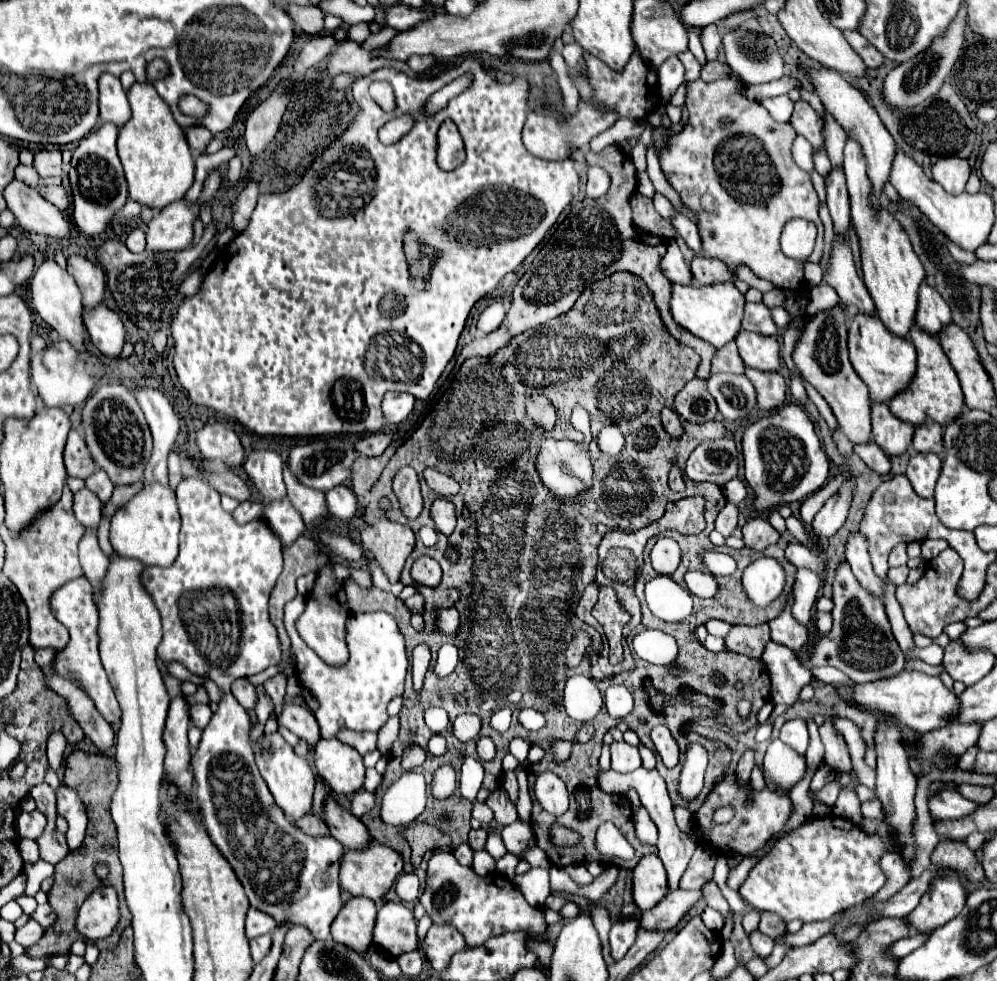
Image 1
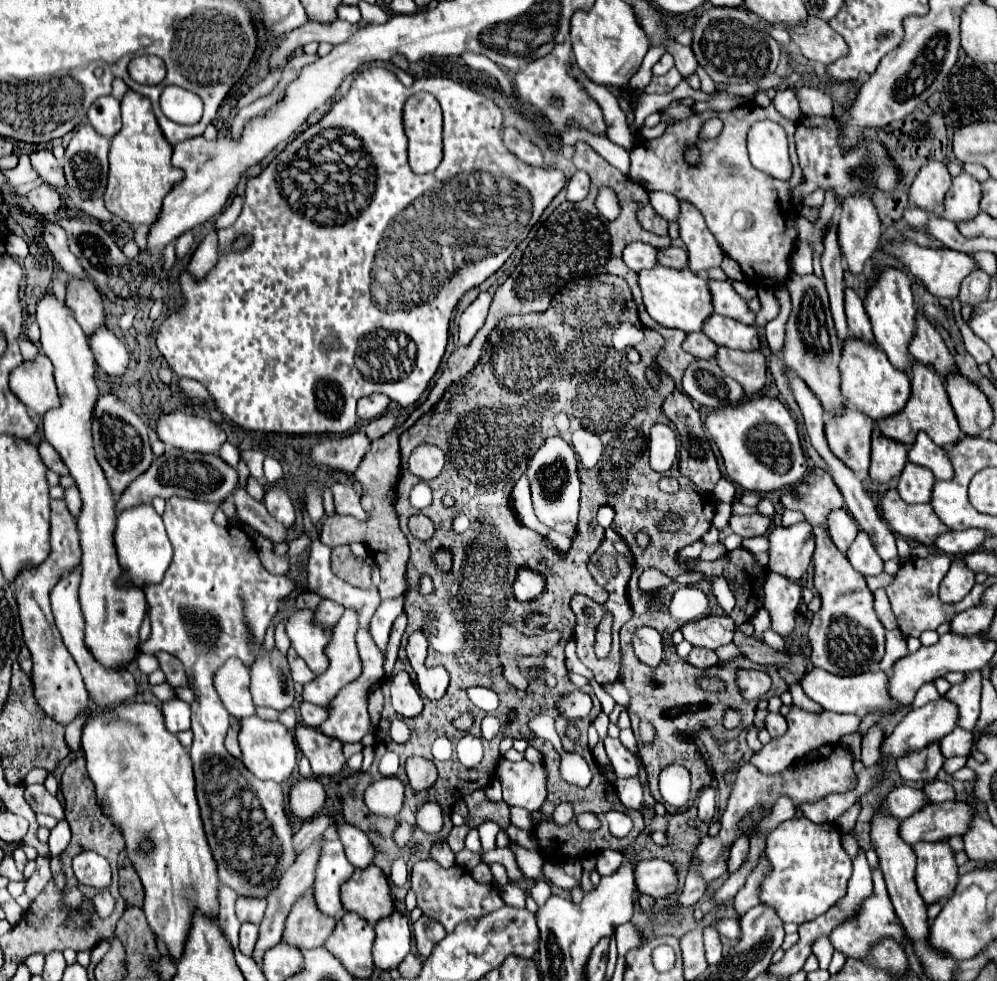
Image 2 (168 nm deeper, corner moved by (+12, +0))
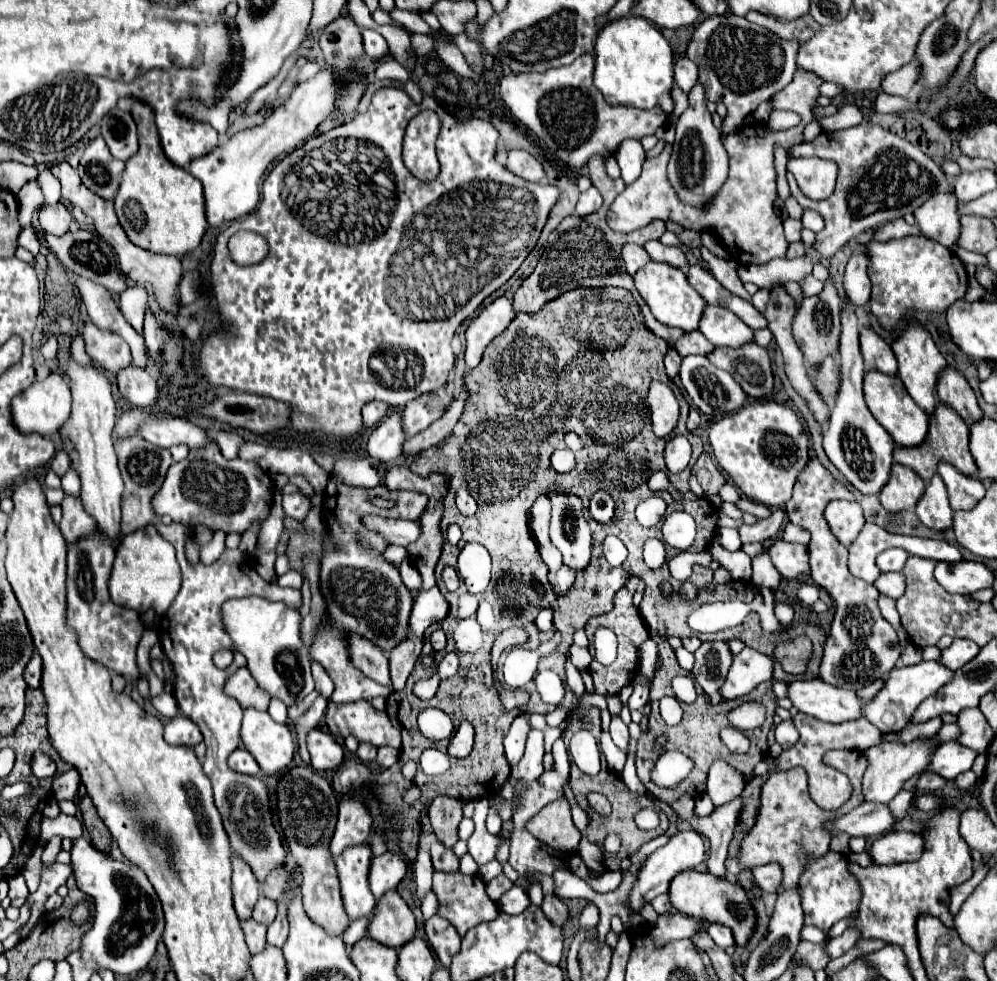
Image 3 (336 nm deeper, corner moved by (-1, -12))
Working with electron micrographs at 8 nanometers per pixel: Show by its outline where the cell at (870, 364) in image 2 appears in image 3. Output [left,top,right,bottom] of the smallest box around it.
[863,370,929,446]

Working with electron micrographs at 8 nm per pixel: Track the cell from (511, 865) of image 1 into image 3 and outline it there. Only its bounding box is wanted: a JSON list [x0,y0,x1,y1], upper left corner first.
[459,854,479,876]

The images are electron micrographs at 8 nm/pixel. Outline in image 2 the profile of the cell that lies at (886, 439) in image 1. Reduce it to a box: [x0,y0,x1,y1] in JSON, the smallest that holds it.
[870,428,906,482]

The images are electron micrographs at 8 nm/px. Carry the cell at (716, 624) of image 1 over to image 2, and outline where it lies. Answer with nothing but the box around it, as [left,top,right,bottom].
[680,614,754,650]

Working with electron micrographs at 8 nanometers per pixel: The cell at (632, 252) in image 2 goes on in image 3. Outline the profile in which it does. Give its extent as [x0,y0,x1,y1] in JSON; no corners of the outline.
[623,244,651,276]

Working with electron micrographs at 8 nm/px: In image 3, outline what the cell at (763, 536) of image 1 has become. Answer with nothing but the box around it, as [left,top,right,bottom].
[739,510,783,544]

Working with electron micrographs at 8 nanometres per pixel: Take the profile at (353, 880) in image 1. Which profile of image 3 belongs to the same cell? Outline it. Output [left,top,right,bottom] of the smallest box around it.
[367,890,415,948]

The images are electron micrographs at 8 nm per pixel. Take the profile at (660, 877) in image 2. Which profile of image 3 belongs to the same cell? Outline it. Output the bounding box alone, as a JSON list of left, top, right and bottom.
[669,870,757,946]

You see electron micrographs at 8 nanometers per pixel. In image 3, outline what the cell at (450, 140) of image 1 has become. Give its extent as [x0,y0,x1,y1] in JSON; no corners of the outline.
[403,110,441,182]

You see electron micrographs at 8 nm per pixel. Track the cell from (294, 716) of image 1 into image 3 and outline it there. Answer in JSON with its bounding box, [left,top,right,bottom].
[223,596,315,708]

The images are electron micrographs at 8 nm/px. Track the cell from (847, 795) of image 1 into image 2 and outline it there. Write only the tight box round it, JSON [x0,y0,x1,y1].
[861,725,883,767]

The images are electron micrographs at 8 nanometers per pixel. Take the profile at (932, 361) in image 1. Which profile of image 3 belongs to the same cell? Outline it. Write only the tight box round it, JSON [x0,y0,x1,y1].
[893,402,977,480]

